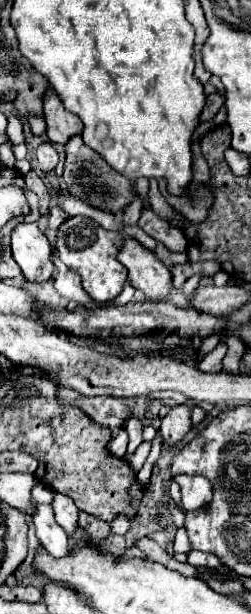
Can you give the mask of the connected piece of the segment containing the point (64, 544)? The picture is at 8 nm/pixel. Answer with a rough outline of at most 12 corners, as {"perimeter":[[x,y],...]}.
{"perimeter":[[51,504],[31,514],[39,542],[55,558],[67,556],[69,538],[53,520]]}

